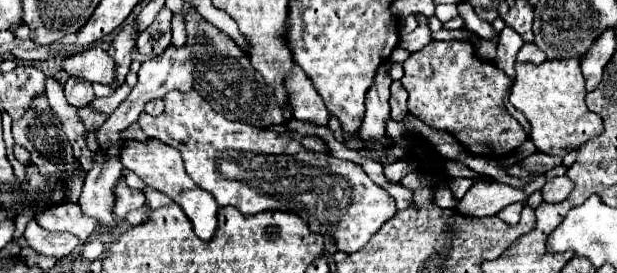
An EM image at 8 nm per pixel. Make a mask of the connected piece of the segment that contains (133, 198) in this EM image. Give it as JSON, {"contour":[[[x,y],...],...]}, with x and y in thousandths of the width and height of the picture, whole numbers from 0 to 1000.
{"contour":[[[193,663],[193,670],[186,678],[183,707],[186,707],[183,780],[186,780],[193,802],[199,802],[209,773],[225,766],[225,758],[235,751],[235,714],[232,714],[232,700],[225,700],[225,692],[209,692],[203,663]]]}

